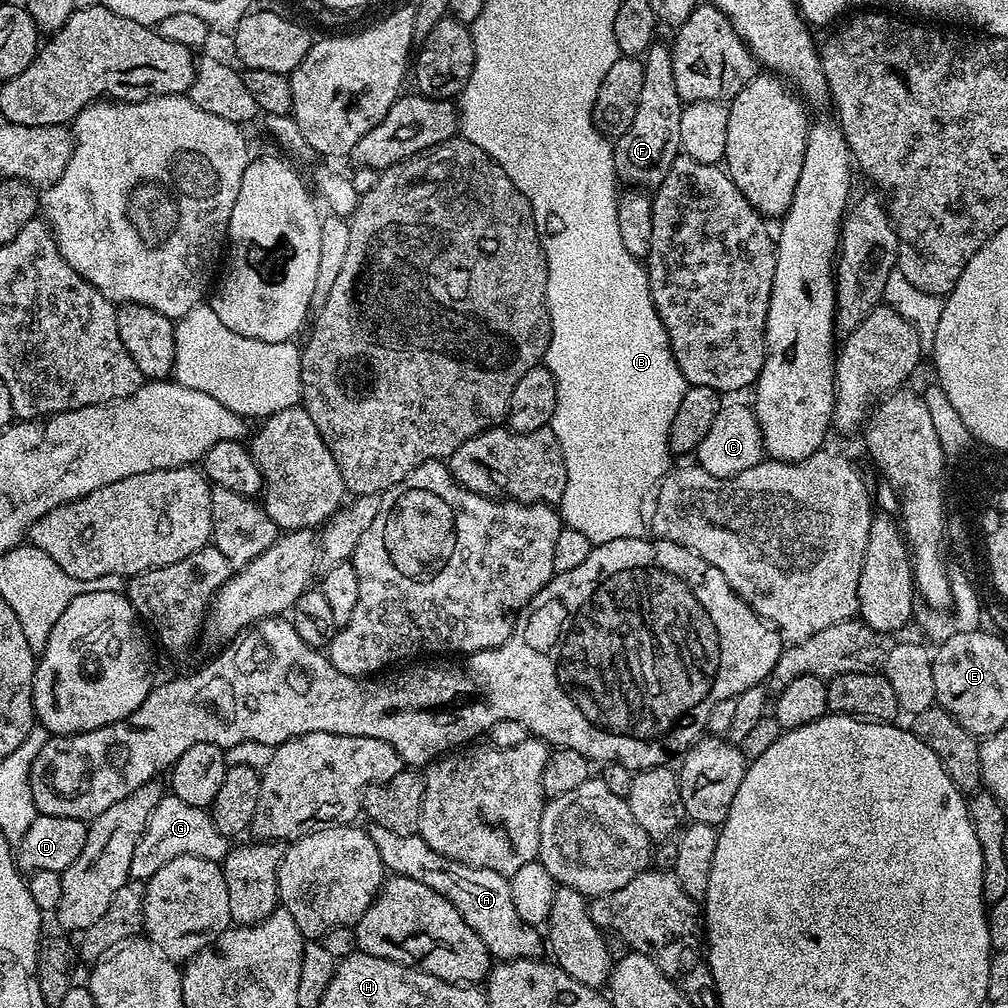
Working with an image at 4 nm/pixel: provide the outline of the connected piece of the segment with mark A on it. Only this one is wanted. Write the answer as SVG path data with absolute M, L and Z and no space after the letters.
M372 824L367 829L367 834L374 842L374 846L378 846L378 858L382 858L385 869L391 875L414 878L414 882L422 882L426 886L430 886L430 890L442 894L454 906L454 910L458 910L458 914L462 914L462 918L474 930L474 934L478 934L478 938L482 938L482 942L486 942L488 953L491 956L505 961L517 958L536 958L541 955L541 933L539 936L533 925L518 918L518 910L514 910L514 898L512 897L509 877L498 874L494 870L471 868L468 864L446 858L432 849L418 834L415 836L394 834L394 830L386 830L386 826L378 826L377 824Z

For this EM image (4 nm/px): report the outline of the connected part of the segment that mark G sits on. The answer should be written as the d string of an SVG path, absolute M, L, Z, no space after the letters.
M171 794L161 795L158 806L150 814L146 822L146 830L142 838L134 846L134 862L130 862L130 877L136 882L146 882L166 862L179 856L197 856L207 860L223 861L230 851L229 837L224 836L214 826L211 811L198 806L186 806L176 796Z

